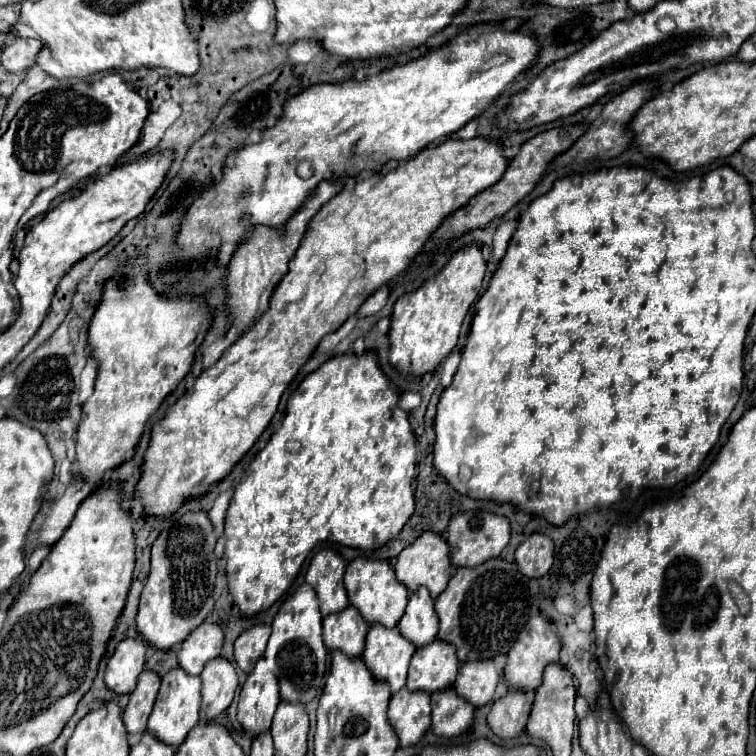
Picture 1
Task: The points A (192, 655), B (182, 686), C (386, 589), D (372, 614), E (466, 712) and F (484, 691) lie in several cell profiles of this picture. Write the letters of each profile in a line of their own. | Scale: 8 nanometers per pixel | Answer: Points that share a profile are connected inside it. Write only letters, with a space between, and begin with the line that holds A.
A
B
C D
E
F

